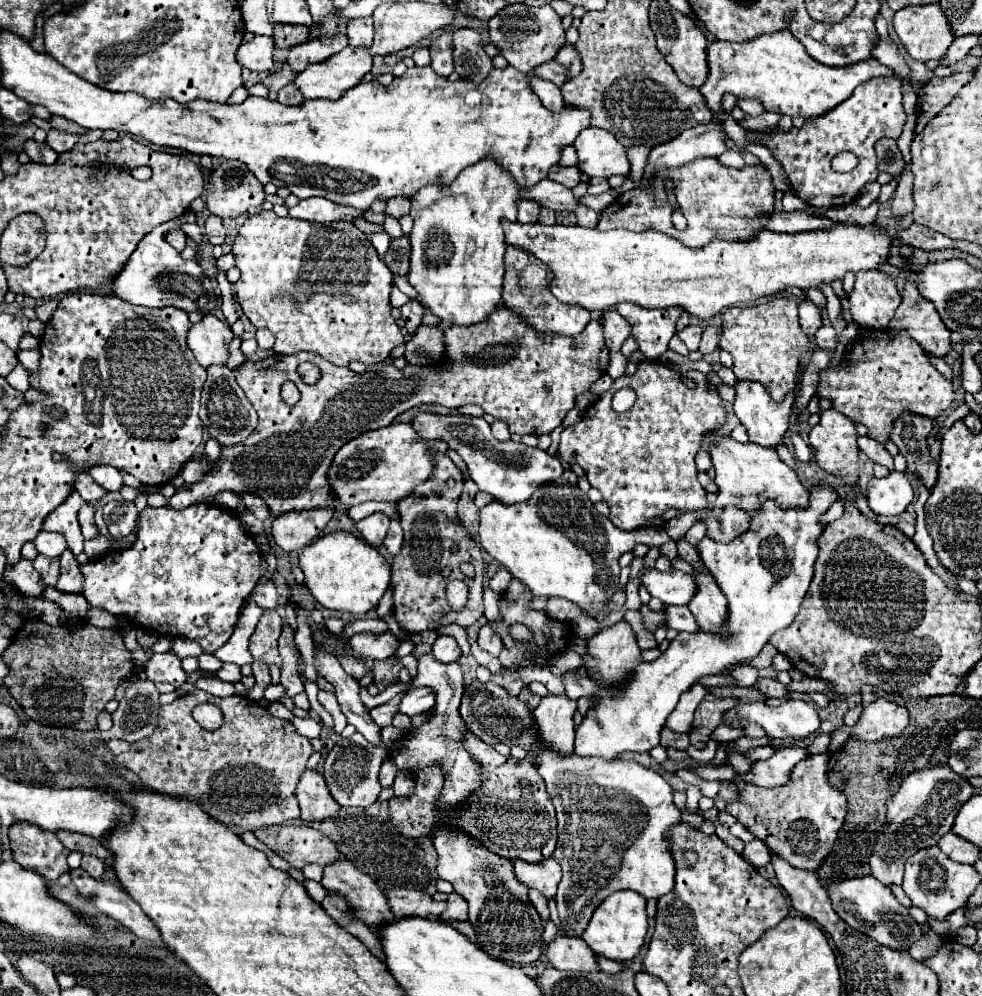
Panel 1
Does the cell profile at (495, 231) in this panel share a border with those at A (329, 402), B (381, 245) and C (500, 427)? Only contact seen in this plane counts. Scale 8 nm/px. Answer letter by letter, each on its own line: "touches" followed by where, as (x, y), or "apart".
A: touches (479, 321)
B: apart
C: apart

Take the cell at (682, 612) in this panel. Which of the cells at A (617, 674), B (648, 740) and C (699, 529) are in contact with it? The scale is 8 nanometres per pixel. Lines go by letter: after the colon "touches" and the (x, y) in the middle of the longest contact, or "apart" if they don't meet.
A: apart
B: touches (689, 631)
C: apart

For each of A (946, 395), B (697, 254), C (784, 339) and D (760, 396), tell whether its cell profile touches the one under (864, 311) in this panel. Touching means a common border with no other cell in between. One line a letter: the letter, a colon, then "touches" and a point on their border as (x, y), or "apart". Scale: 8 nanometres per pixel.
A: touches (873, 329)
B: touches (866, 270)
C: apart
D: apart

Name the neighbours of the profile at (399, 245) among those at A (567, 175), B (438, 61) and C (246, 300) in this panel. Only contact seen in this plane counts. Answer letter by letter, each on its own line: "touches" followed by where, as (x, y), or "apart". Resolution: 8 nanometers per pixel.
A: apart
B: apart
C: touches (387, 265)

